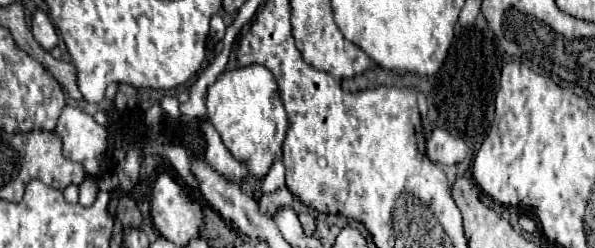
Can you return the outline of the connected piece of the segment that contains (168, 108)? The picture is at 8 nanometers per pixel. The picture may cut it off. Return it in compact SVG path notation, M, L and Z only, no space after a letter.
M165 96L165 98L161 100L161 110L163 110L163 114L165 114L167 118L171 118L171 120L179 118L179 100L173 98L173 96Z

